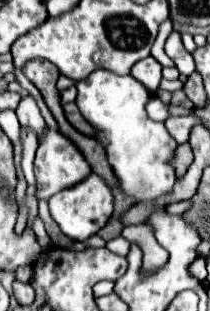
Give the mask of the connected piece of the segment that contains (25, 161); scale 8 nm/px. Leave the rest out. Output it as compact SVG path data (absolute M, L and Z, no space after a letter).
M21 126L21 144L23 144L23 152L21 152L21 168L23 168L23 172L25 172L27 184L35 184L33 158L35 158L35 150L37 150L37 144L39 144L35 132Z

